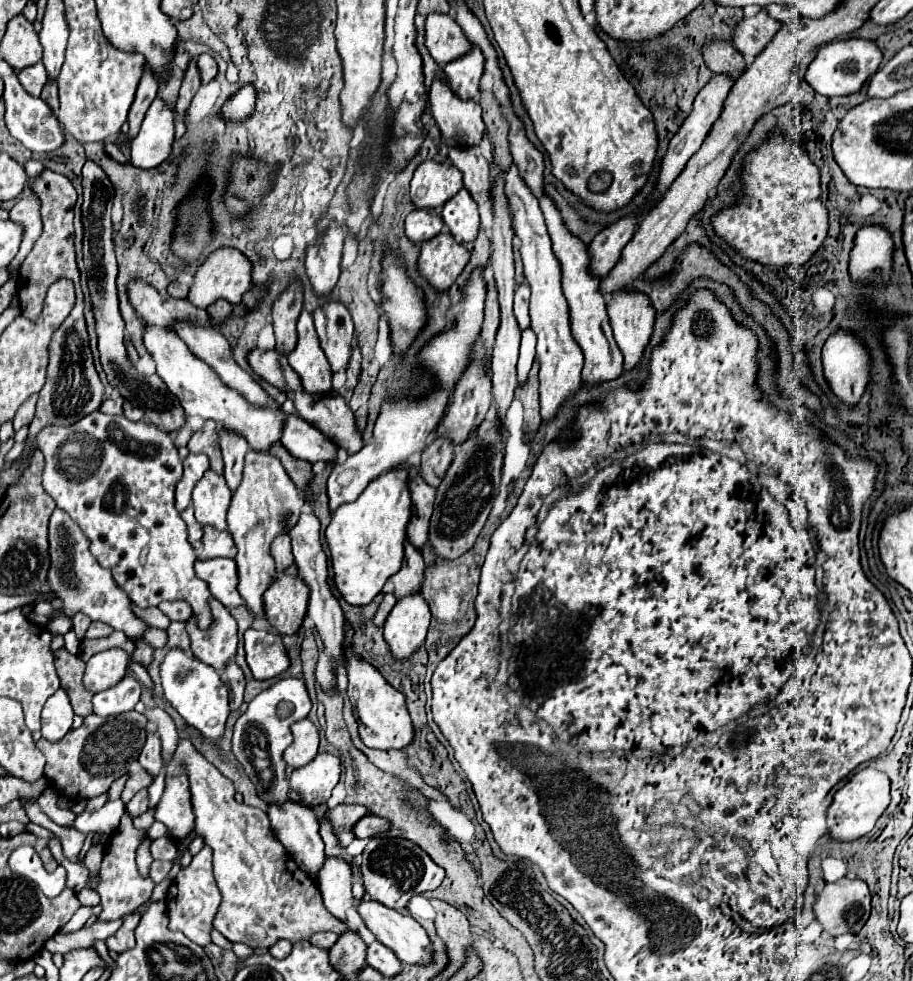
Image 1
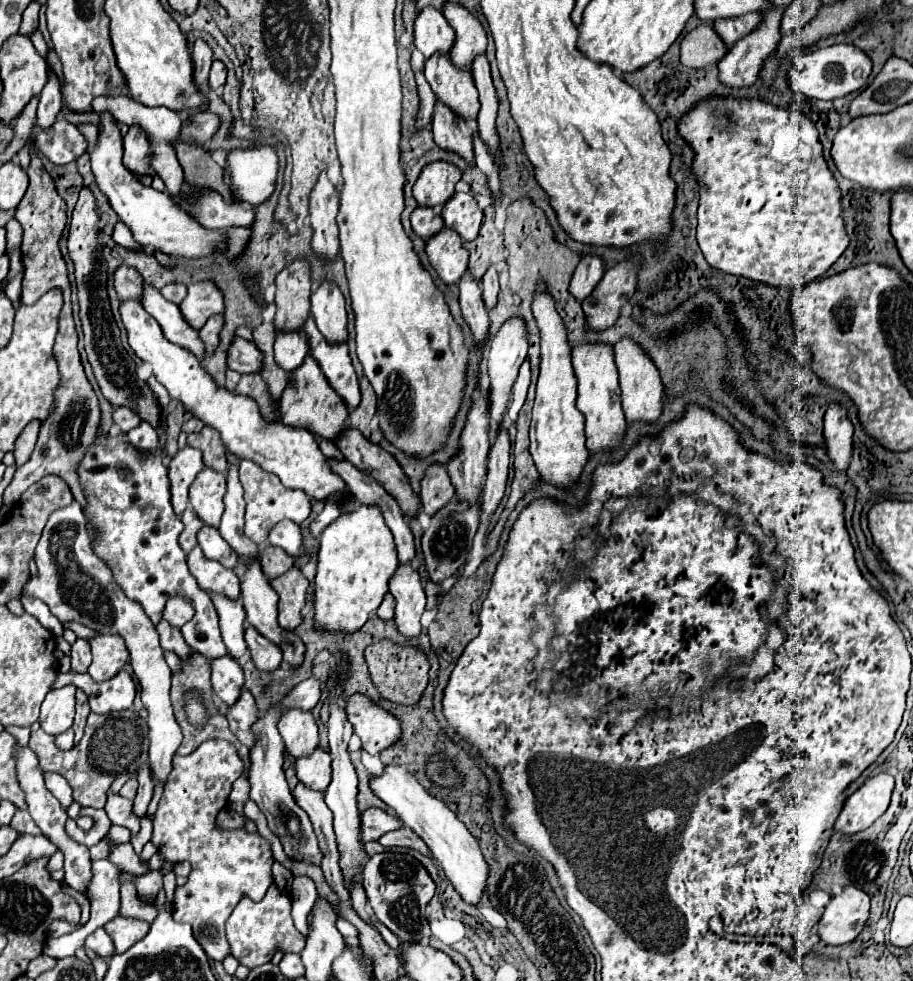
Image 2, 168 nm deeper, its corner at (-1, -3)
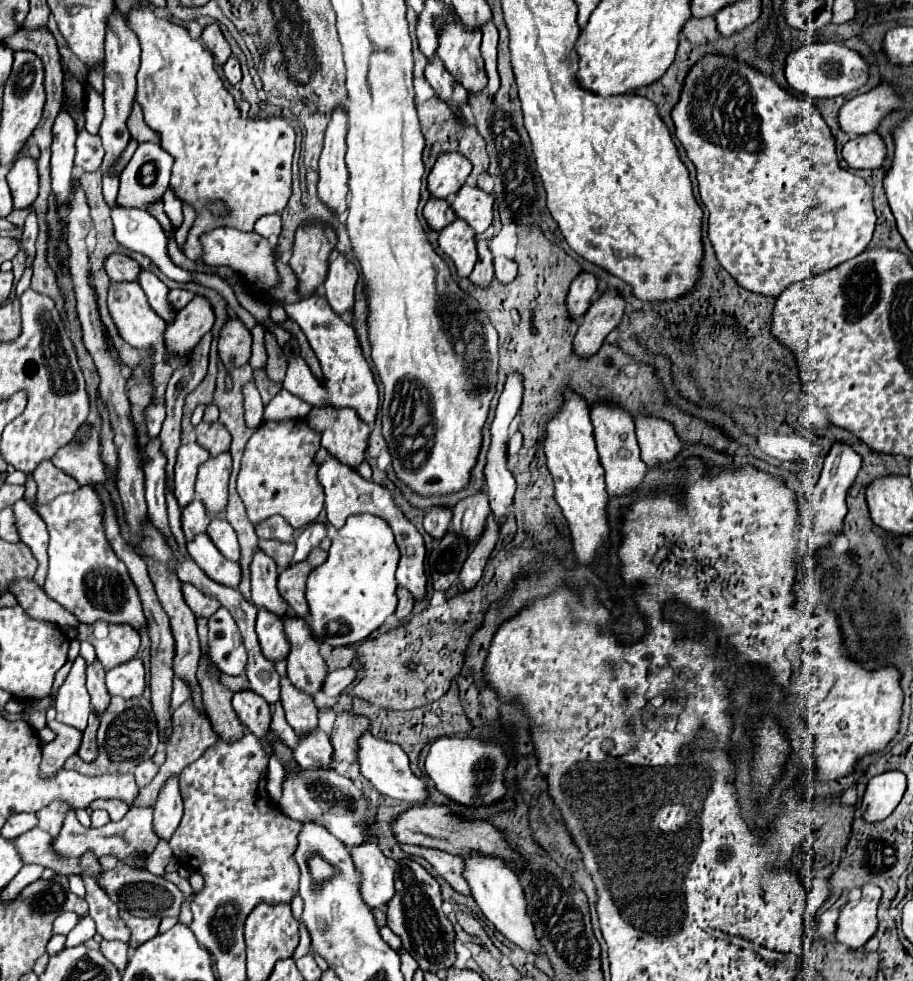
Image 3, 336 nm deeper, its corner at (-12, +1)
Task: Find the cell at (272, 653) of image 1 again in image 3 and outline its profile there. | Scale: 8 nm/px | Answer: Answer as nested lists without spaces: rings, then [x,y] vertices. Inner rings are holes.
[[[265,608],[257,614],[257,638],[263,650],[263,656],[271,662],[287,658],[289,652],[289,640],[285,636],[283,622],[273,612],[267,612]]]

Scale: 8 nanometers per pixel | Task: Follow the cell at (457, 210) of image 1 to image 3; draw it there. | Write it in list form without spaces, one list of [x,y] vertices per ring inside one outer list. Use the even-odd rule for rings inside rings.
[[[463,184],[451,206],[455,214],[475,230],[475,234],[485,232],[493,222],[493,196],[481,192],[477,186]]]

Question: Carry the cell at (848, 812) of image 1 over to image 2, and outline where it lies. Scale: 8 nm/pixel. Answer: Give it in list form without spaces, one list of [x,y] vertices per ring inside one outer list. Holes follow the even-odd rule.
[[[876,774],[868,778],[854,794],[846,798],[834,824],[834,832],[852,836],[870,828],[888,810],[892,788],[894,778],[890,774]]]

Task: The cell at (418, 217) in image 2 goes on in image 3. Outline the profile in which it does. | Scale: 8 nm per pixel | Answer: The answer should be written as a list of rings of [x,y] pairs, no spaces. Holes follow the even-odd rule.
[[[429,198],[429,202],[423,208],[423,216],[425,216],[427,224],[437,232],[443,230],[447,224],[451,224],[457,218],[451,204],[447,200],[439,200],[439,198]]]

